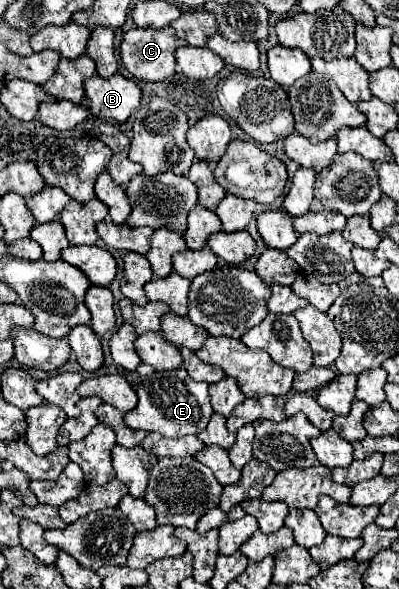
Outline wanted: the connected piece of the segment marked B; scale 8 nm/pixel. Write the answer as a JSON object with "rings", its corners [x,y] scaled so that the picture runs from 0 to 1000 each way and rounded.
{"rings":[[[233,127],[213,138],[213,161],[223,168],[228,195],[253,205],[313,209],[333,185],[353,175],[353,148],[343,138],[308,127],[253,134]]]}

